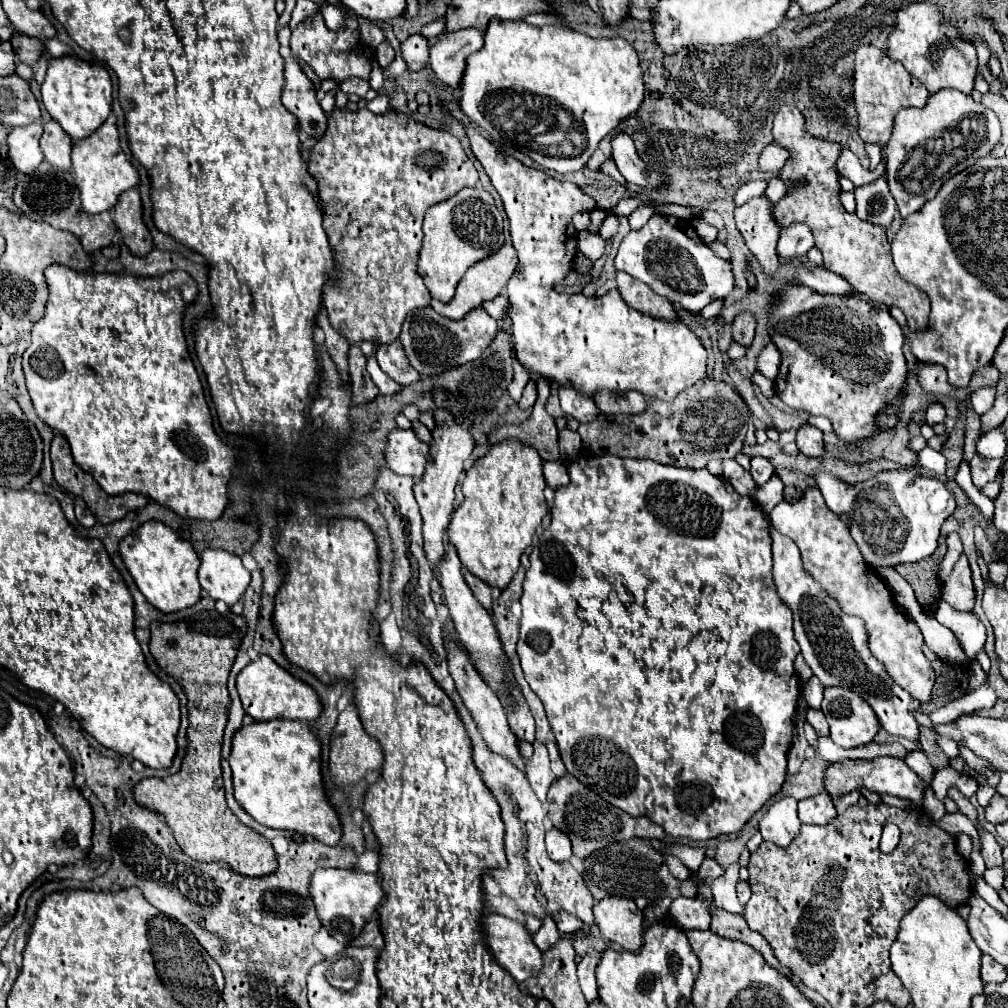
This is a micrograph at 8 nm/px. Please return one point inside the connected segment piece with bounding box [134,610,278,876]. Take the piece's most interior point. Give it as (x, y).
(199, 651)

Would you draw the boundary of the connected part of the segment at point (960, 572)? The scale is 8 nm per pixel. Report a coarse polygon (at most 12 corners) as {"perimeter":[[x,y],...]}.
{"perimeter":[[962,554],[942,586],[956,610],[974,608],[976,592],[968,558]]}

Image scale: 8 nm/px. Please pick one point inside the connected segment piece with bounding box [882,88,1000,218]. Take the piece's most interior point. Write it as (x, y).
(928, 145)

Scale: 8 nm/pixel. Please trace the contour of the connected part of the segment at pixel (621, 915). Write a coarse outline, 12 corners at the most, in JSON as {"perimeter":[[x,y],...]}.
{"perimeter":[[630,898],[594,906],[600,934],[628,952],[642,946],[644,912]]}

